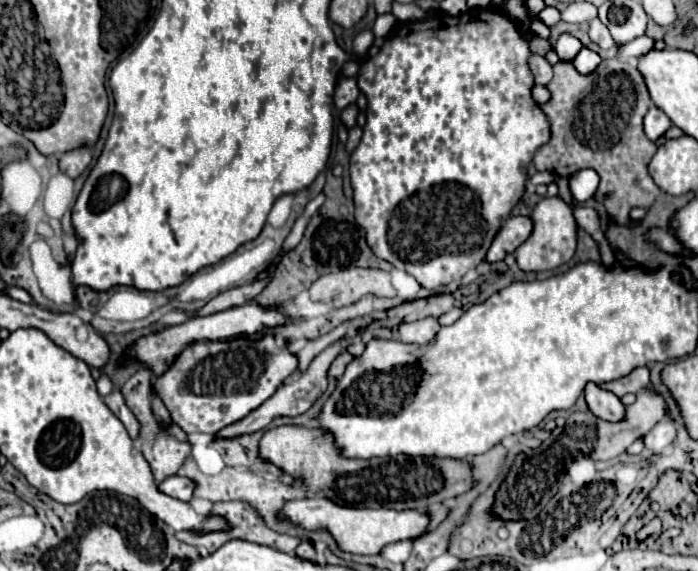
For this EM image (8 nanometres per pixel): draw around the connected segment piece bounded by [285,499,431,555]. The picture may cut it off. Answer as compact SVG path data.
M297 499L289 501L285 505L285 515L297 523L299 527L305 529L319 529L325 527L331 531L335 537L337 545L343 551L349 553L361 553L361 555L377 555L381 549L389 543L405 541L405 539L417 539L427 531L427 525L431 521L429 513L425 511L415 511L415 509L405 509L405 511L395 511L395 509L365 509L365 507L343 507L333 503L331 499Z

